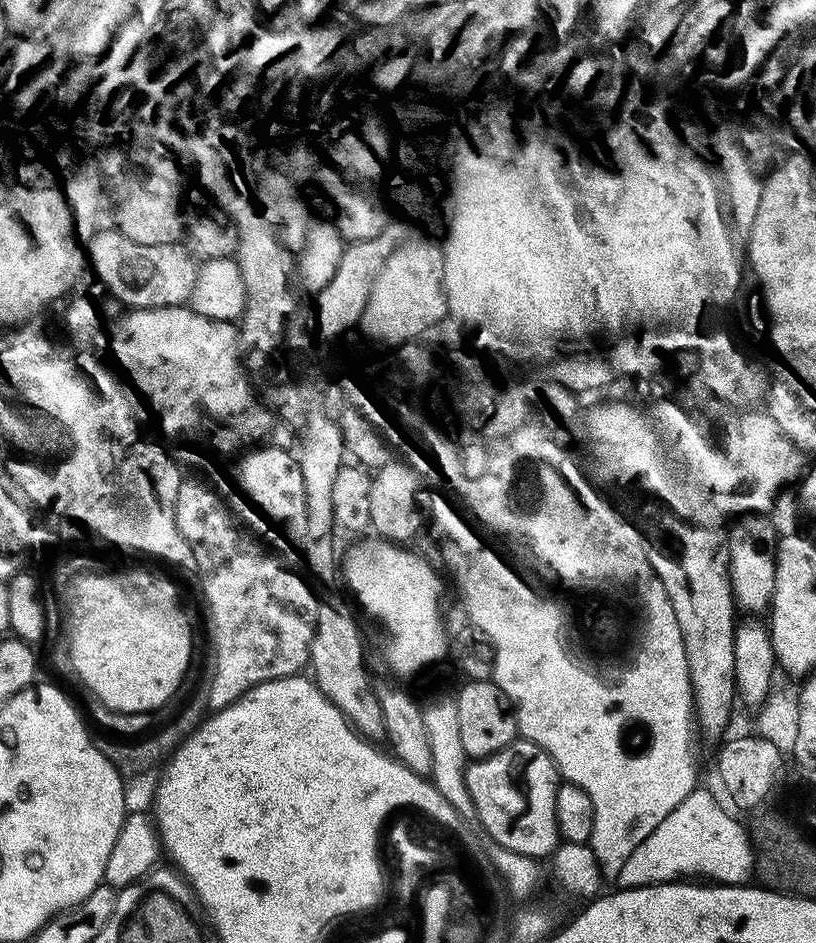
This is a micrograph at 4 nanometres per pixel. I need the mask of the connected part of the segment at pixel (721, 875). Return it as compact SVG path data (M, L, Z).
M703 786L697 787L686 797L638 846L634 846L634 854L622 862L622 870L616 875L615 883L620 888L645 888L651 884L666 884L675 881L685 872L685 877L692 878L695 872L701 872L701 877L715 882L717 885L731 884L740 886L745 883L747 876L751 877L754 872L754 849L749 837L747 827L743 823L739 824L718 801L712 800L712 796Z

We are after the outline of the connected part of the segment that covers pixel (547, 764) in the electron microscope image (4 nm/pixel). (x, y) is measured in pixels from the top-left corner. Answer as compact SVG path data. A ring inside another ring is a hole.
M517 738L507 748L485 756L482 760L472 760L465 767L464 782L472 799L472 811L475 819L480 819L484 832L493 841L495 847L505 848L514 854L528 856L534 861L543 861L551 857L562 843L560 827L556 822L556 791L560 789L562 777L556 770L556 764L534 742Z

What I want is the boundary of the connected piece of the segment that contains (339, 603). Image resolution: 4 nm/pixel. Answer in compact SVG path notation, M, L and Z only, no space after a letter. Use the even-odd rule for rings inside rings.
M332 584L319 589L316 625L308 651L310 669L312 668L310 676L318 686L318 690L322 690L326 699L334 702L334 706L338 706L340 713L361 736L373 742L380 742L384 740L382 710L378 707L373 679L368 678L368 670L364 666L364 648L356 626L357 613L349 597L345 596Z

